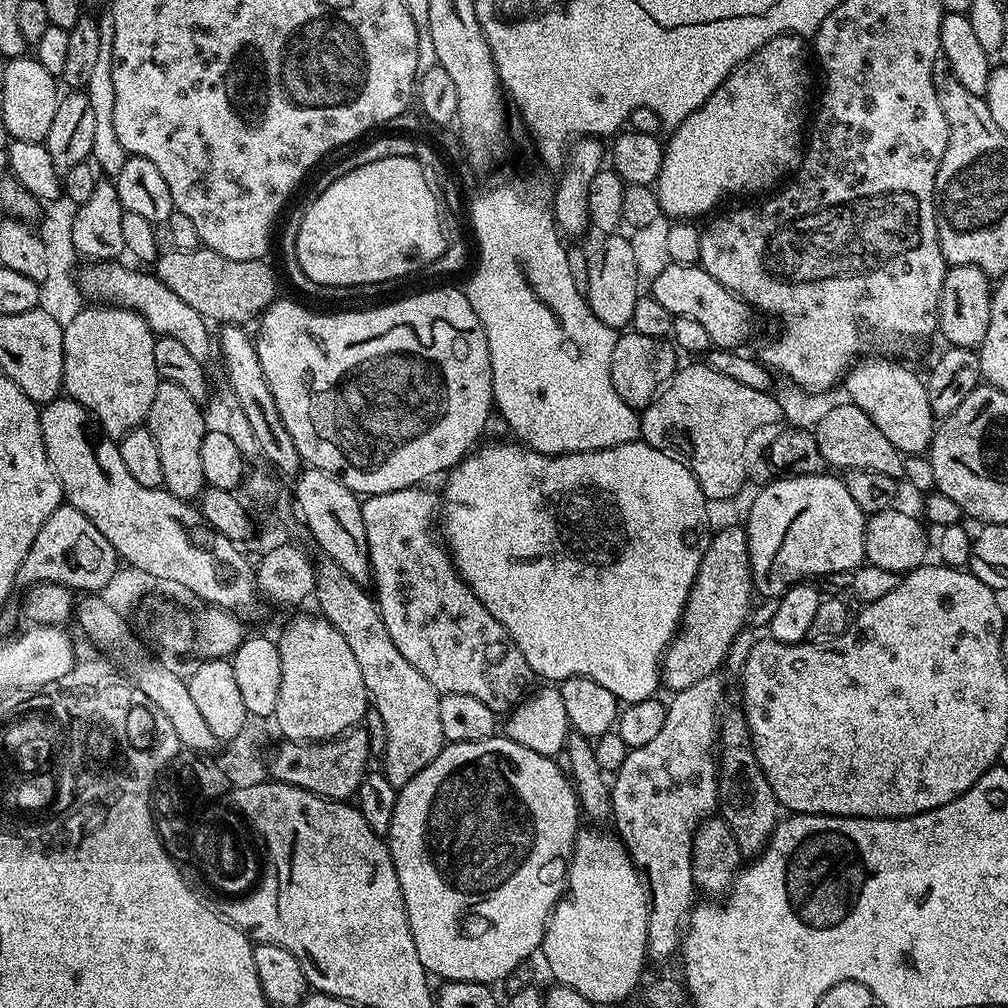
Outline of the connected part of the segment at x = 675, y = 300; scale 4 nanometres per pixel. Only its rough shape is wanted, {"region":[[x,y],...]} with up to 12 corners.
{"region":[[665,263],[650,294],[694,318],[713,345],[752,336],[752,305],[707,270]]}

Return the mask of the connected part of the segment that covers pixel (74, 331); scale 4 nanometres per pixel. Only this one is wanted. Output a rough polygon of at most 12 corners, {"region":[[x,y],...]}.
{"region":[[139,312],[64,325],[64,386],[105,436],[141,427],[161,379]]}

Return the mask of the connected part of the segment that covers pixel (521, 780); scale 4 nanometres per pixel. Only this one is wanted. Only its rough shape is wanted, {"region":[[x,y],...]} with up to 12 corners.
{"region":[[445,743],[386,837],[414,950],[495,985],[582,813],[552,756]]}

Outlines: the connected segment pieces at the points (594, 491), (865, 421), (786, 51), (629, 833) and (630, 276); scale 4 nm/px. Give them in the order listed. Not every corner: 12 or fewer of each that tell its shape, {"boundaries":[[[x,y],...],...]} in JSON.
{"boundaries":[[[643,439],[477,447],[442,539],[532,673],[655,697],[713,529]],[[857,404],[814,435],[825,465],[904,475],[905,457]],[[805,37],[743,60],[664,144],[663,215],[800,167]],[[723,675],[667,701],[611,781],[646,881],[648,956],[677,955],[692,839],[720,799]],[[608,234],[588,252],[594,318],[629,327],[642,295],[636,248]]]}

